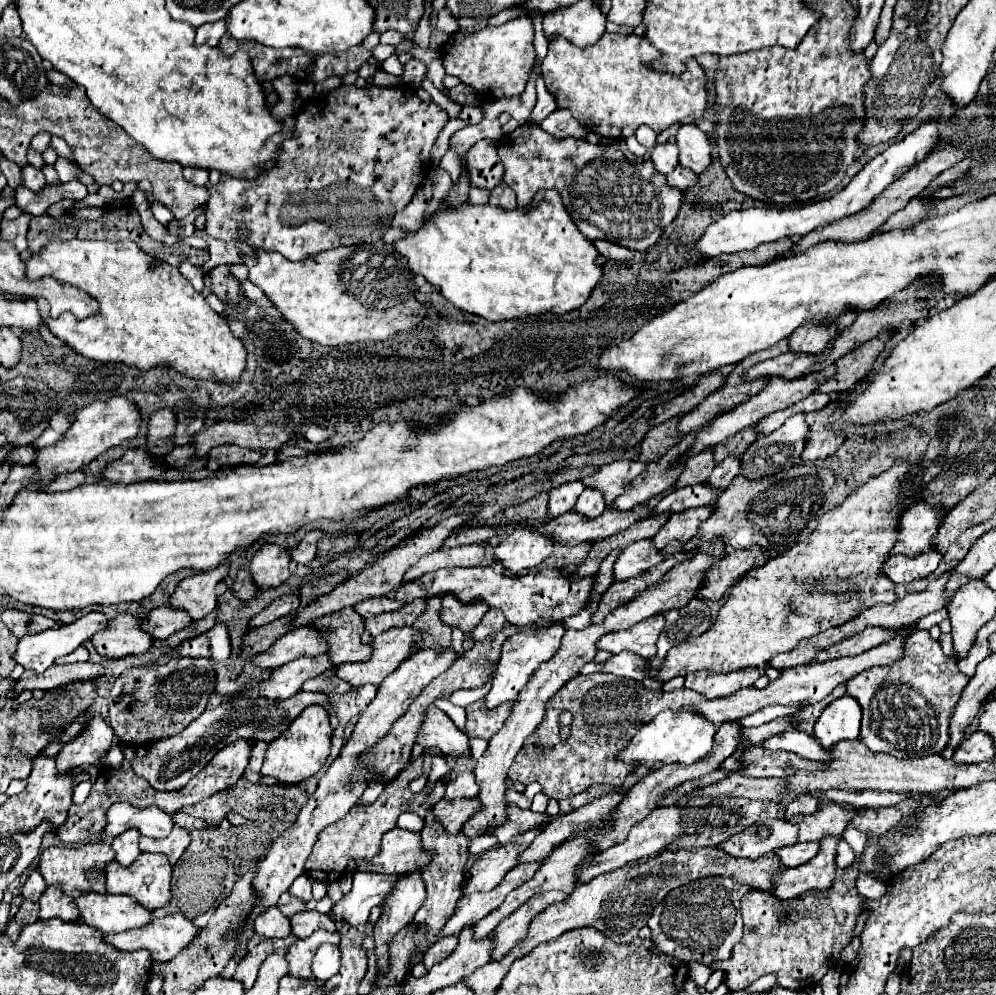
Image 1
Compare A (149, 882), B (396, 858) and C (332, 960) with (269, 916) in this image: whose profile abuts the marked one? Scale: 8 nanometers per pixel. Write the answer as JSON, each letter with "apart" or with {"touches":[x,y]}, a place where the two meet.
{"A":"apart","B":"apart","C":"apart"}

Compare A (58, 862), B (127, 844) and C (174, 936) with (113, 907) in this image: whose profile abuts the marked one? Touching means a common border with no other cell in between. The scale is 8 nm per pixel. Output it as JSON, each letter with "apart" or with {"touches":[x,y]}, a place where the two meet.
{"A":{"touches":[89,891]},"B":"apart","C":{"touches":[128,929]}}

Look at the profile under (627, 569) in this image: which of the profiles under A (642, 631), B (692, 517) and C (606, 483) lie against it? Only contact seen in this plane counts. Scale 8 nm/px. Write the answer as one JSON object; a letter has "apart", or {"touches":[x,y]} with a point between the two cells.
{"A":"apart","B":{"touches":[667,543]},"C":"apart"}

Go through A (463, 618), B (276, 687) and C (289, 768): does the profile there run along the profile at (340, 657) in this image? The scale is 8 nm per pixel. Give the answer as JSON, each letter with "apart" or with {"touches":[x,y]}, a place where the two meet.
{"A":"apart","B":{"touches":[330,659]},"C":"apart"}

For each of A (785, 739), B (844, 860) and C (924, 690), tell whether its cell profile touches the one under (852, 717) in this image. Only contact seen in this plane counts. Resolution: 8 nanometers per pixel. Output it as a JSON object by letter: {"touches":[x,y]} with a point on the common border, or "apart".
{"A":{"touches":[819,743]},"B":"apart","C":{"touches":[860,709]}}

